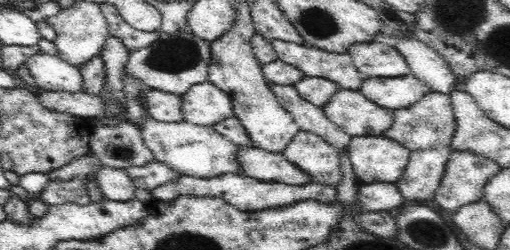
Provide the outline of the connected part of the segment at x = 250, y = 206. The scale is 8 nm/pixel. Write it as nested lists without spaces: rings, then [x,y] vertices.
[[[233,173],[224,174],[213,178],[195,178],[193,176],[180,174],[177,178],[171,178],[169,182],[157,186],[151,190],[151,194],[157,200],[163,203],[169,203],[169,200],[175,200],[177,196],[219,196],[225,203],[233,205],[233,207],[245,211],[265,210],[269,208],[280,208],[291,205],[297,200],[320,200],[323,203],[329,200],[336,200],[336,189],[330,188],[328,185],[319,183],[307,183],[303,186],[291,186],[278,182],[265,182],[257,180],[245,175],[236,175]]]

